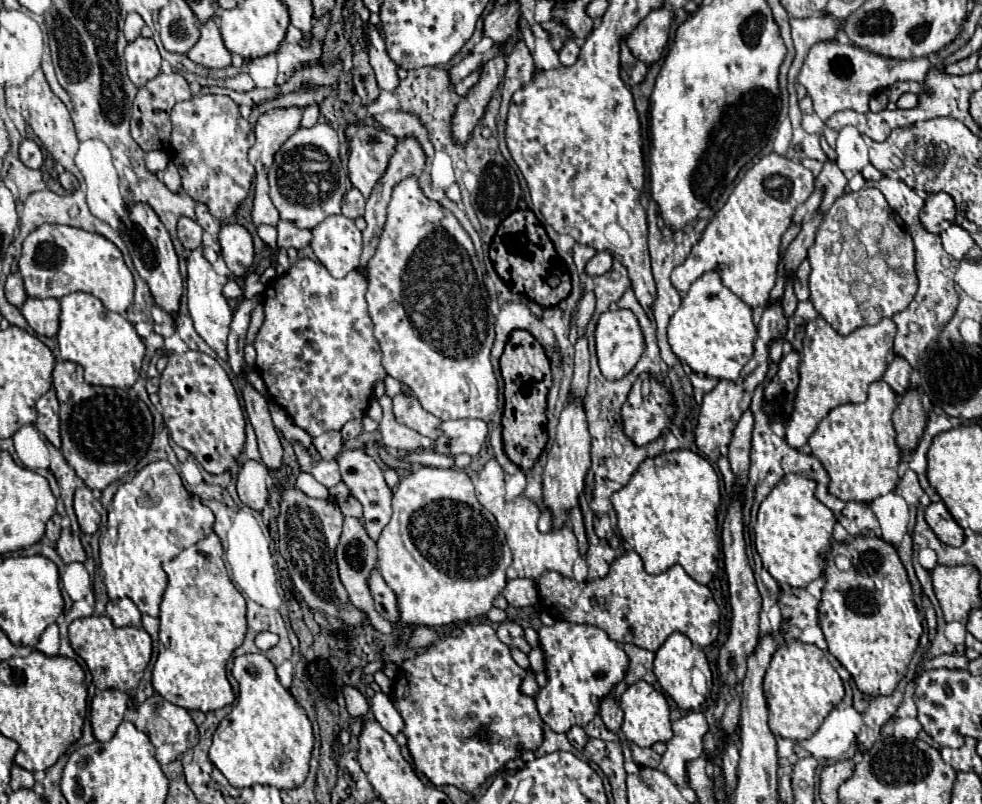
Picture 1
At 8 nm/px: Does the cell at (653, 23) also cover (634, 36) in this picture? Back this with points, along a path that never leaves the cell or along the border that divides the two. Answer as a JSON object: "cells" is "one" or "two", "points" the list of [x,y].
{"cells":"one","points":[[640,30]]}

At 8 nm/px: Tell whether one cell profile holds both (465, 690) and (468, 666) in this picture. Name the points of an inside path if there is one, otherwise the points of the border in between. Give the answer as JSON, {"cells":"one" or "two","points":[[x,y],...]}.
{"cells":"one","points":[[464,678]]}

